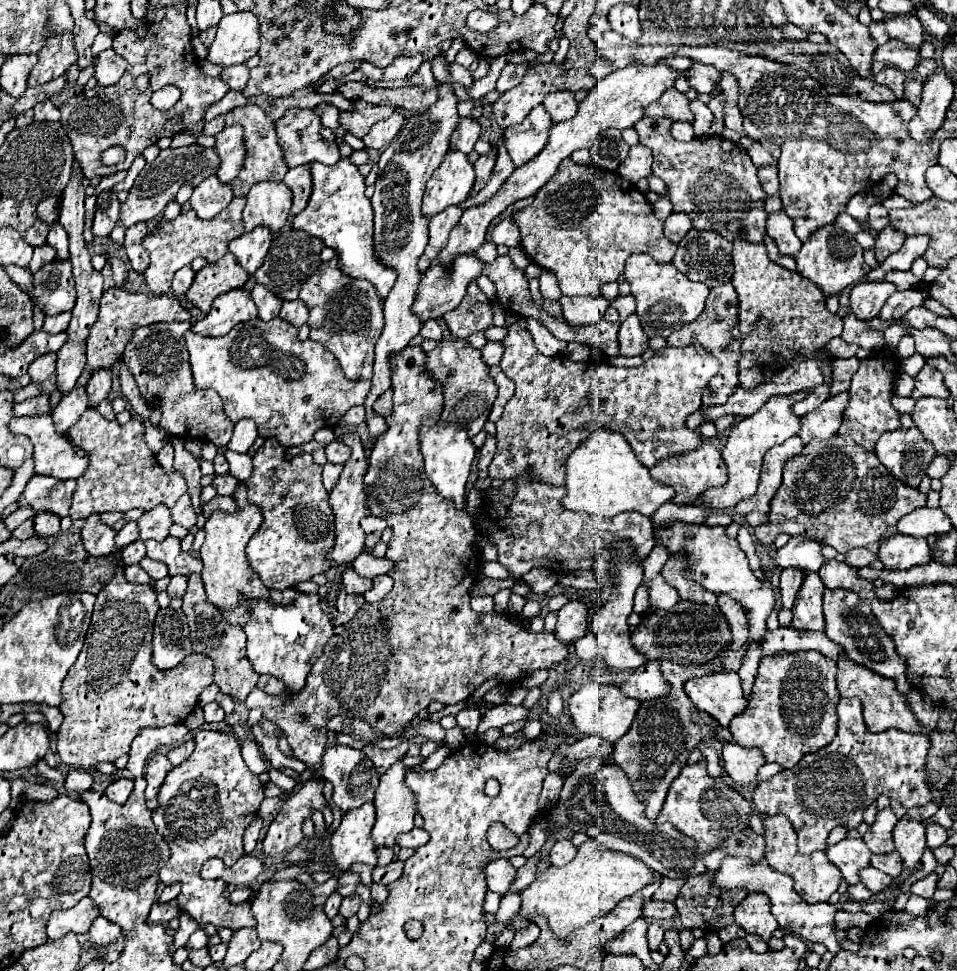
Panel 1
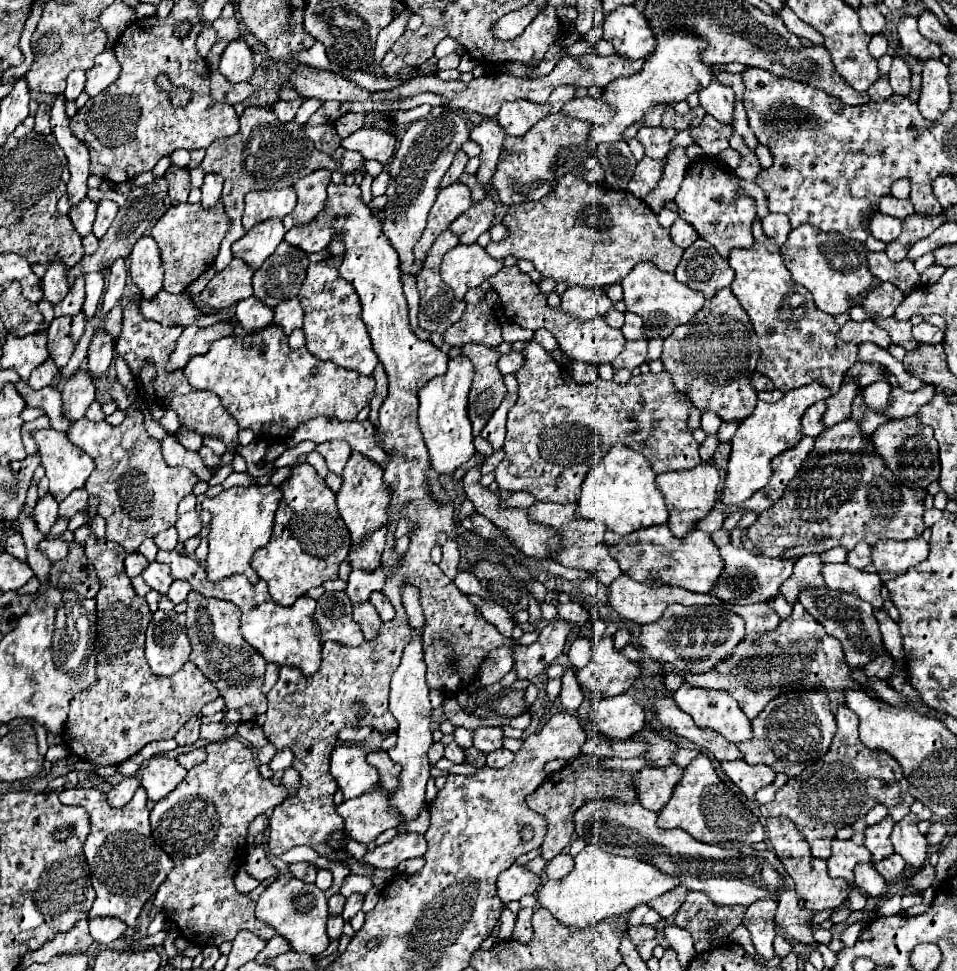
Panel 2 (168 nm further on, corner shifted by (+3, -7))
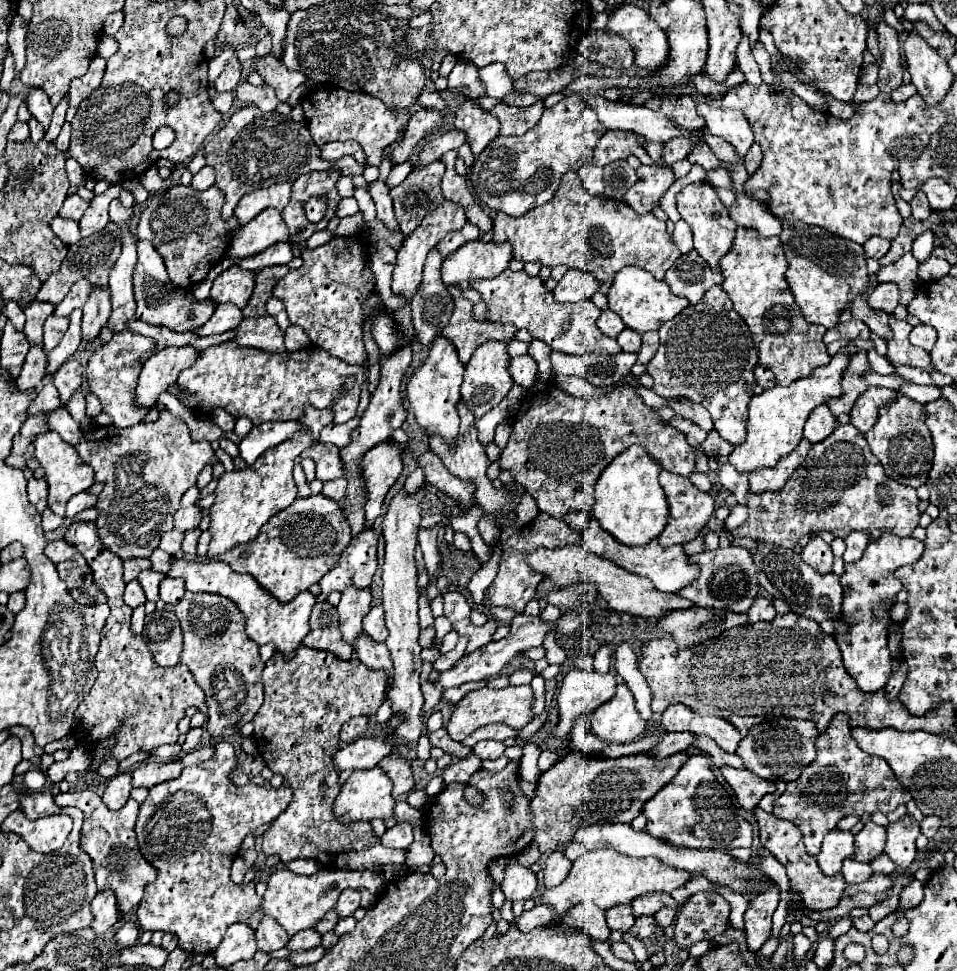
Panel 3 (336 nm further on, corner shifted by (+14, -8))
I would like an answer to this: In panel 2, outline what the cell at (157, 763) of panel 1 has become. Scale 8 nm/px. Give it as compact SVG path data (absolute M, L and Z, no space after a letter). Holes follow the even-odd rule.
M158 756L152 758L142 770L142 788L148 792L150 800L162 800L168 792L176 788L186 776L186 768L182 768L176 760Z

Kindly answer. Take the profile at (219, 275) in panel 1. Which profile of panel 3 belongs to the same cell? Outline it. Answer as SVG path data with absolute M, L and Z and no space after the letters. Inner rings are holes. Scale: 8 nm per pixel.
M231 265L213 281L209 299L215 303L235 303L239 309L243 309L253 291L253 277L253 271L245 271L239 265Z

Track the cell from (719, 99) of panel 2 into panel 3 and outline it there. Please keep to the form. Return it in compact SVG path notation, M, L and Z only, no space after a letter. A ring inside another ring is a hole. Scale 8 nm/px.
M707 101L697 103L697 113L705 119L705 127L713 133L729 141L737 153L745 155L753 145L753 133L749 123L745 121L743 113L737 109L723 109L713 107Z

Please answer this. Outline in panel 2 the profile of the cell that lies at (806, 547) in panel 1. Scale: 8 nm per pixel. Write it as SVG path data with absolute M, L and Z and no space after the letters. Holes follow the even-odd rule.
M734 544L722 546L718 552L720 558L724 560L724 572L720 574L720 580L716 580L716 588L712 588L710 594L732 606L746 606L746 604L756 604L776 598L780 592L780 584L792 574L792 566L794 566L794 558L756 556L744 546L734 546Z

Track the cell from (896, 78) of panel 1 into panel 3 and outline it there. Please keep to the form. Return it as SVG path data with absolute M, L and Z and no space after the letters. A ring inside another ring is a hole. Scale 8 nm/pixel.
M859 85L853 101L855 101L855 103L859 103L859 101L871 101L871 99L875 99L877 95L879 95L879 87L877 87L877 85Z

